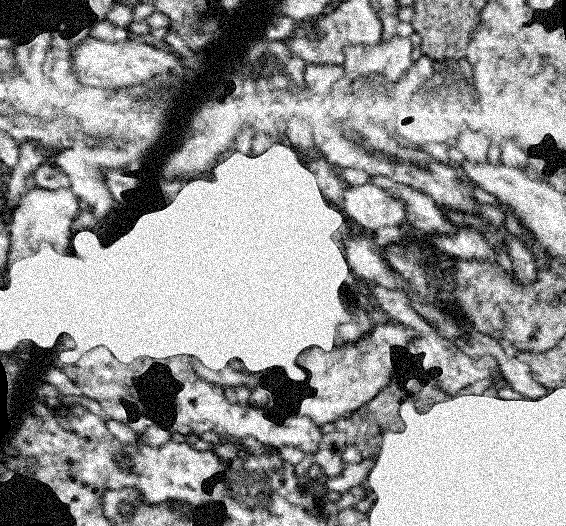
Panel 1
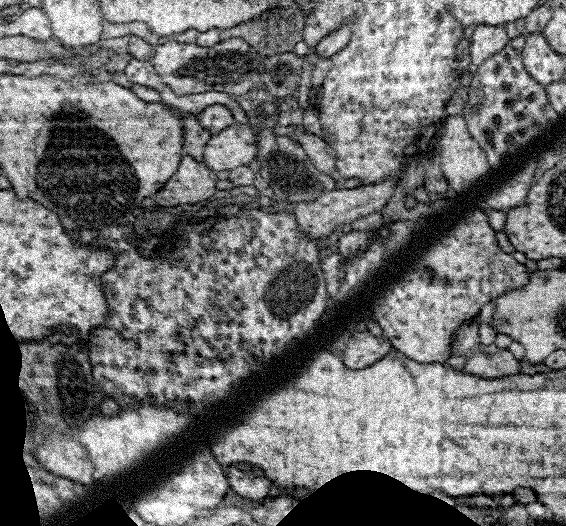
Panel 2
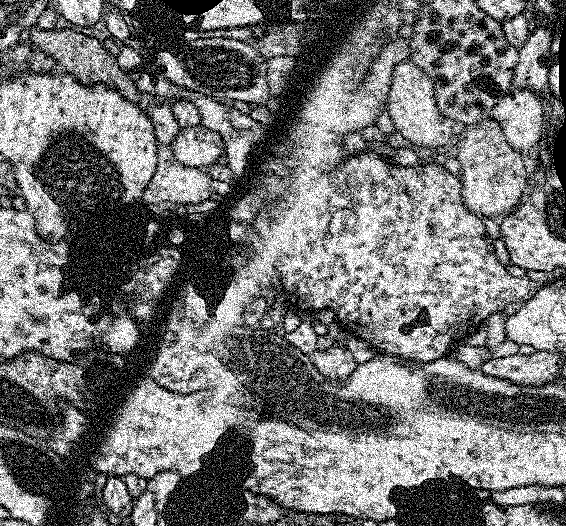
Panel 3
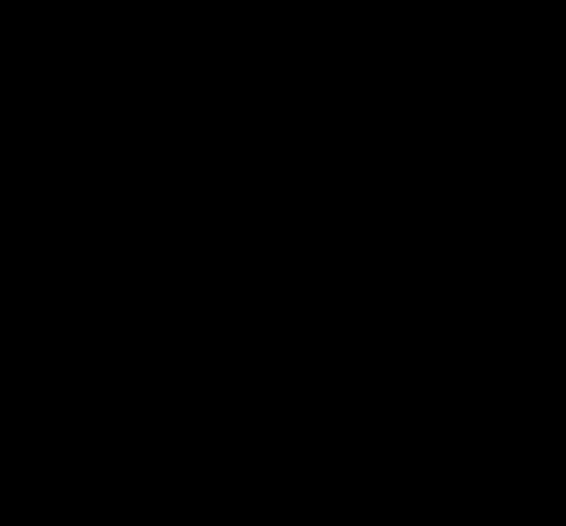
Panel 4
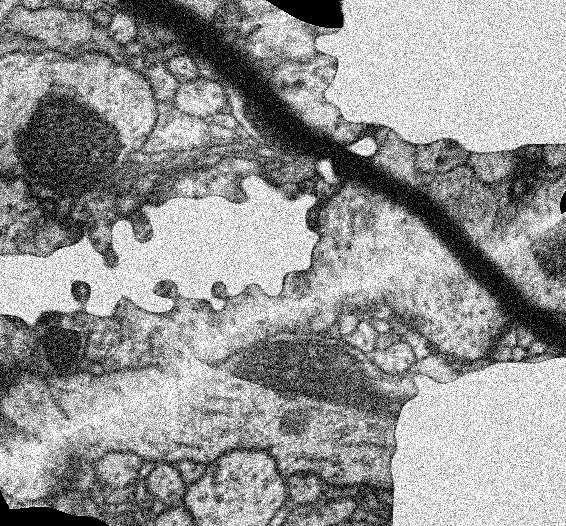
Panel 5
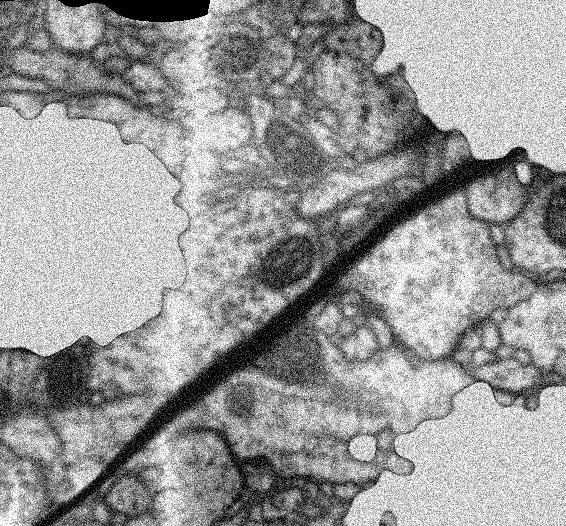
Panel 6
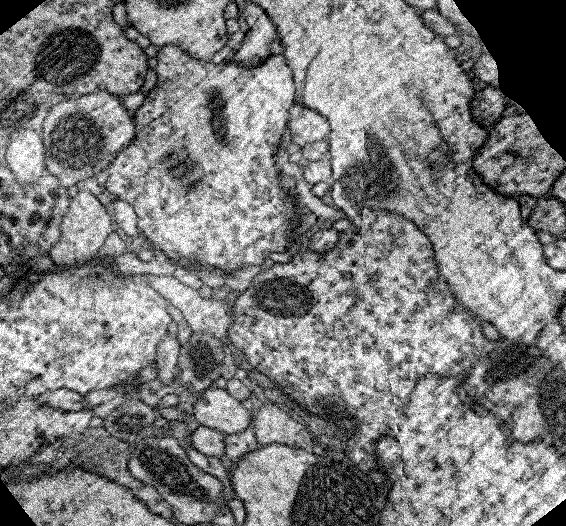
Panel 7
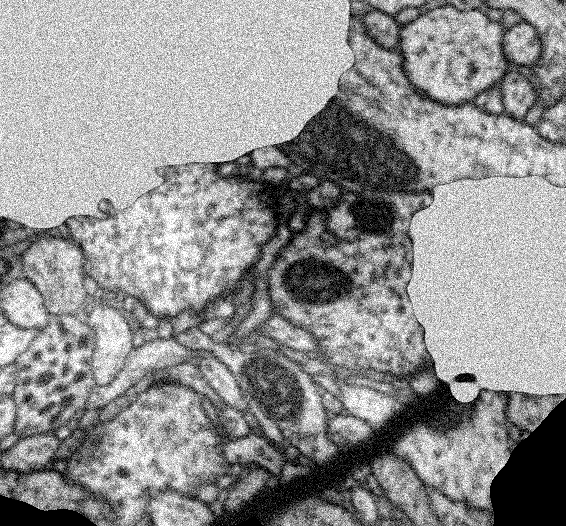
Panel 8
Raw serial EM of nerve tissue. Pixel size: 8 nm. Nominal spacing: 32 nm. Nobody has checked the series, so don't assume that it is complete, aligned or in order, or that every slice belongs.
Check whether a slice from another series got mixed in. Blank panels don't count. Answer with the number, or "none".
1

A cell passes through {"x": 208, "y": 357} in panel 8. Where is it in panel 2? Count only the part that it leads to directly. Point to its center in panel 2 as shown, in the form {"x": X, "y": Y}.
{"x": 320, "y": 151}

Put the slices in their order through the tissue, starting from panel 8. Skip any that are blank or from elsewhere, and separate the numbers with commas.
8, 3, 5, 6, 2, 7

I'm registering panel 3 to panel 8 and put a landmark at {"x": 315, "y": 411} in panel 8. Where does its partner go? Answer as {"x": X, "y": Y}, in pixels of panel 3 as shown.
{"x": 235, "y": 159}

